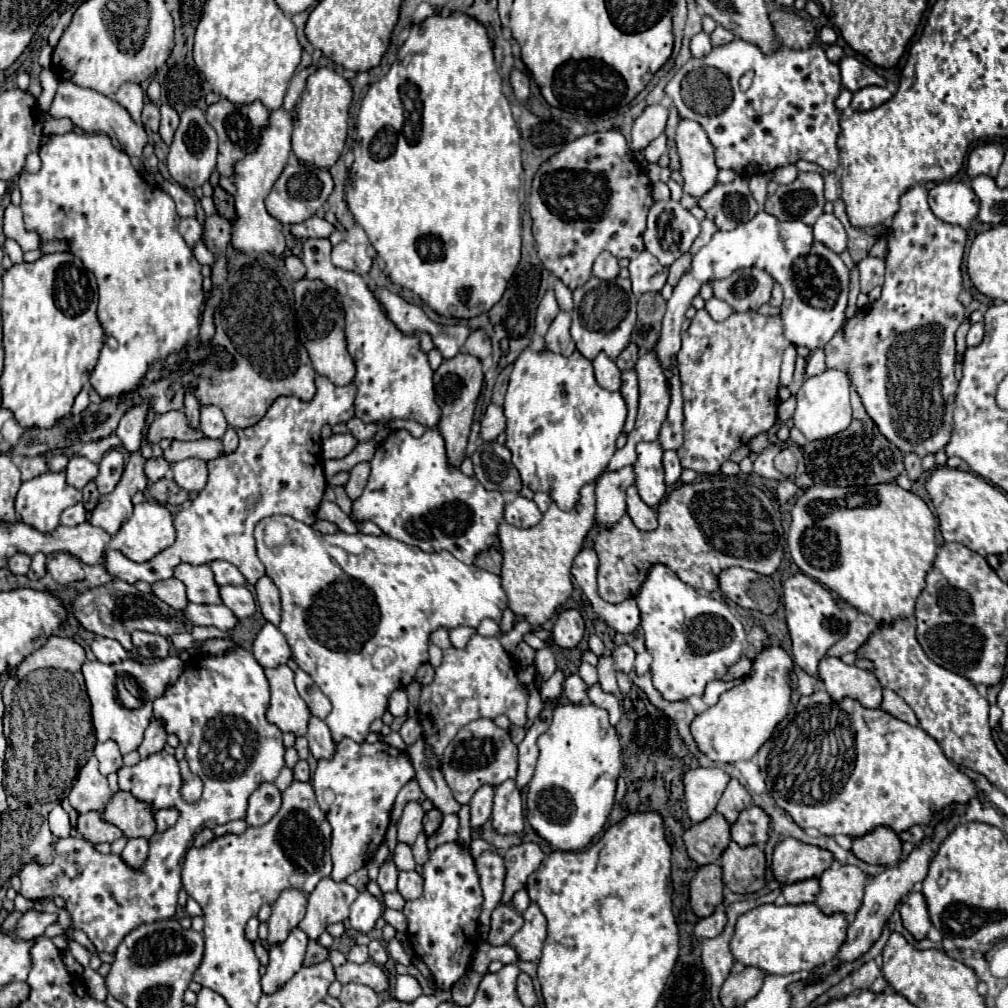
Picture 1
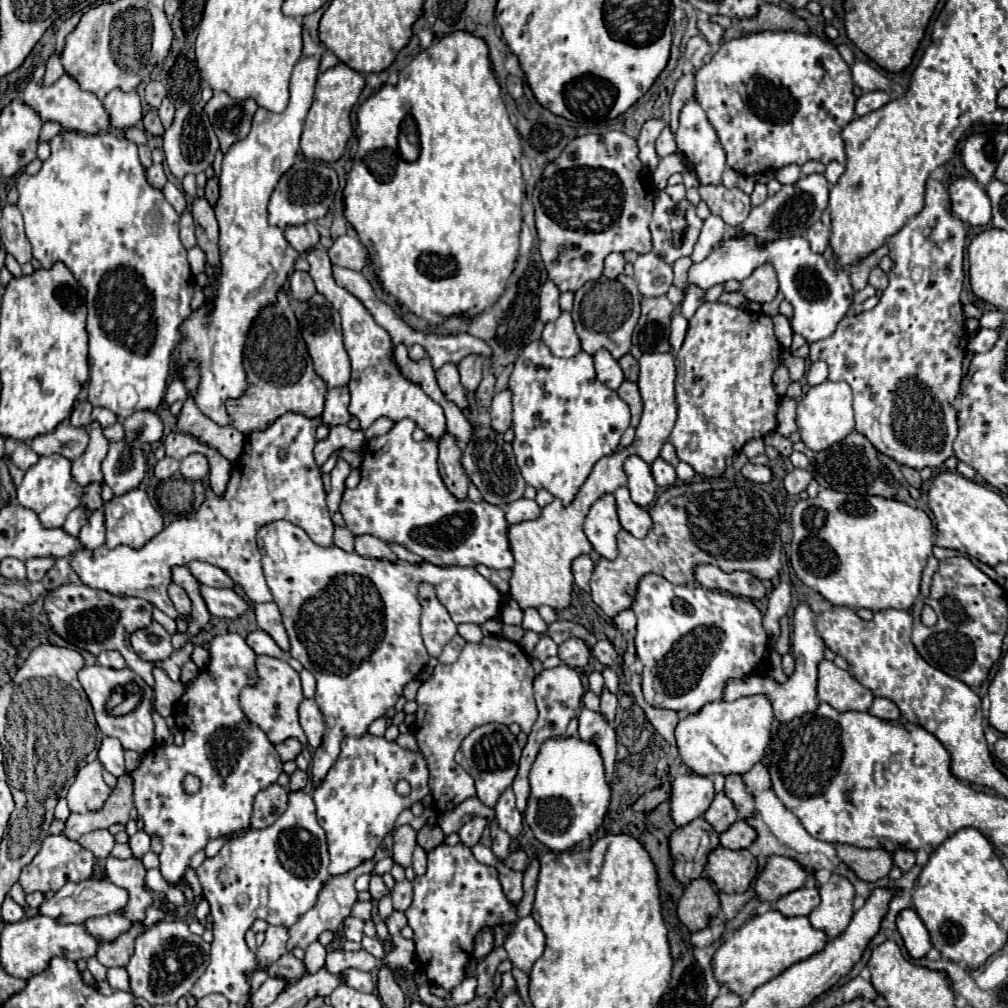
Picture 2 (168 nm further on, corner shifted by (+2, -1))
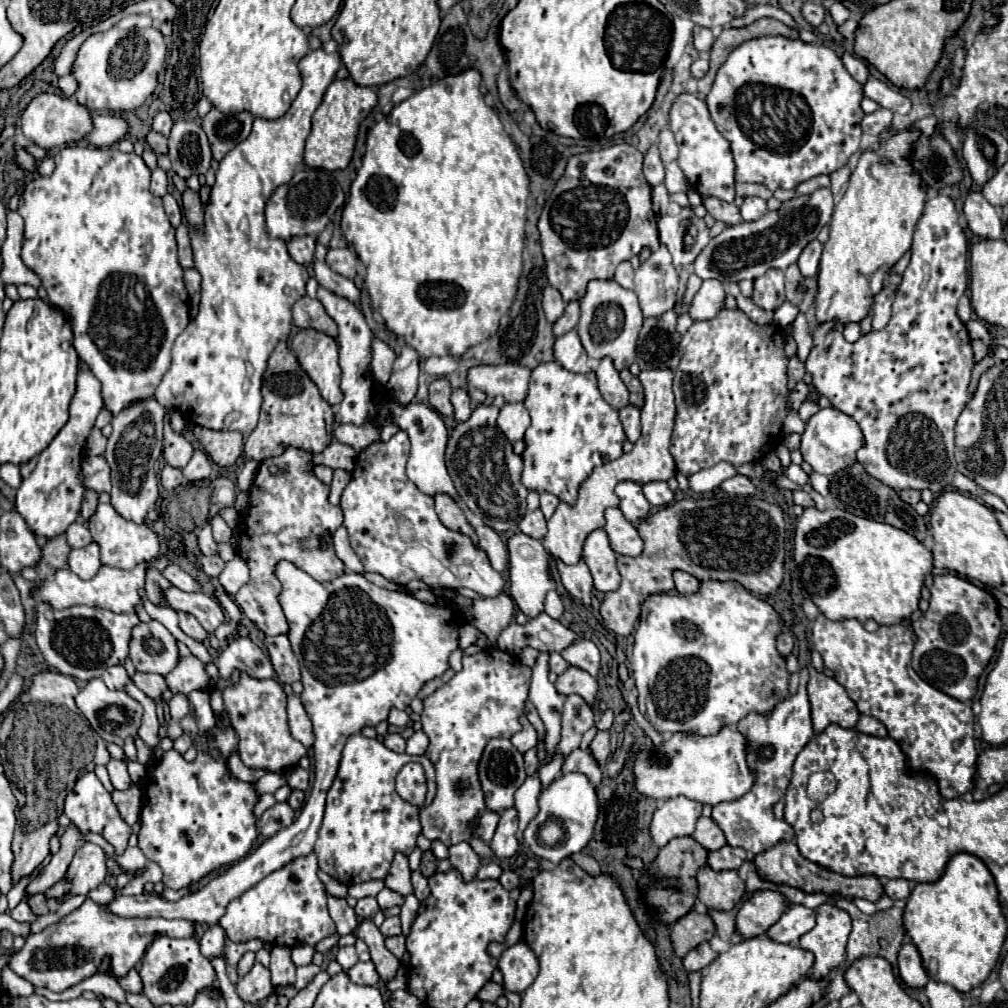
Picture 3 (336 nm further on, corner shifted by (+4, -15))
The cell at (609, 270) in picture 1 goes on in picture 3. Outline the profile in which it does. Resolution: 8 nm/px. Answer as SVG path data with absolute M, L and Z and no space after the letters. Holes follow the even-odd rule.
M621 262L617 266L617 270L615 270L613 280L617 284L621 284L623 288L633 288L633 268L631 268L631 264L629 262Z

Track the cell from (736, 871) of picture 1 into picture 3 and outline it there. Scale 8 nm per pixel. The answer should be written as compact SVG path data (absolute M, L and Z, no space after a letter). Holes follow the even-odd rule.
M703 866L697 872L699 900L707 908L731 910L745 894L745 882L739 878L737 870L717 872L711 866Z

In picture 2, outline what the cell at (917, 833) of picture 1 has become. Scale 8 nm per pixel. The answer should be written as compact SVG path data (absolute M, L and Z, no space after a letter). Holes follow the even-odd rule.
M895 850L895 852L891 854L891 858L893 858L895 866L901 868L903 874L909 872L909 870L913 868L913 864L915 864L915 854L913 854L913 852L907 852L907 850Z

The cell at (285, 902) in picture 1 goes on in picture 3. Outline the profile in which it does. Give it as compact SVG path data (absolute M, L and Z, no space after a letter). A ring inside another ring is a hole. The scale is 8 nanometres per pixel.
M255 962L251 972L237 982L237 992L243 998L243 1002L257 1004L257 1002L265 1000L273 992L271 970L267 966L263 966L263 964Z

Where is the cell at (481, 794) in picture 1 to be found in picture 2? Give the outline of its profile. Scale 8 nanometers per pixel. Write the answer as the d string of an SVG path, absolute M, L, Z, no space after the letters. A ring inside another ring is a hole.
M473 818L471 822L467 822L461 830L459 830L459 838L461 838L461 844L465 844L467 848L475 846L483 834L483 828L487 826L487 820L485 818Z

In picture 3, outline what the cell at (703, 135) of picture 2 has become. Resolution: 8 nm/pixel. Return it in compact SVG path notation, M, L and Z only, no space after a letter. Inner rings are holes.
M681 94L671 106L671 132L675 134L675 142L679 146L679 166L685 172L691 188L705 196L715 196L723 202L733 202L735 198L735 164L729 150L729 142L717 132L707 106L695 94Z

